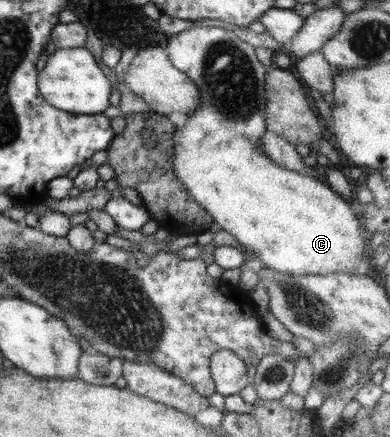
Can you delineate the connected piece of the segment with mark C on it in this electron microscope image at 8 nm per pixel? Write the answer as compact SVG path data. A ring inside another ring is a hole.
M191 25L187 30L171 35L168 40L167 54L169 60L180 70L185 72L191 80L195 81L200 90L200 107L195 112L187 114L185 125L181 128L175 127L175 133L171 137L173 142L173 152L171 152L171 170L183 182L187 192L192 196L205 211L212 217L215 224L218 224L225 232L229 232L235 240L247 249L253 249L258 254L258 258L265 267L279 273L290 273L291 275L320 275L327 276L334 273L349 273L349 271L366 271L364 264L364 254L370 258L369 245L363 238L360 218L357 207L354 204L343 199L338 193L333 192L329 184L323 184L323 181L315 180L311 176L299 174L282 168L269 159L267 152L263 151L263 133L267 130L265 122L265 75L269 67L259 62L255 55L255 47L249 43L244 43L233 31L222 27L209 25Z

